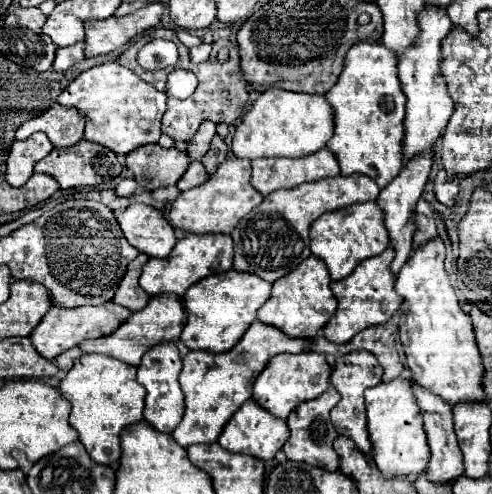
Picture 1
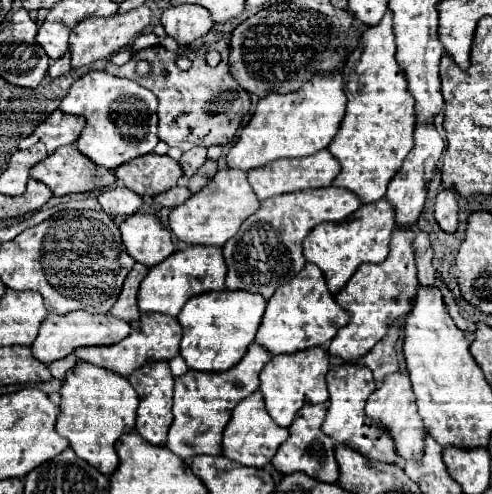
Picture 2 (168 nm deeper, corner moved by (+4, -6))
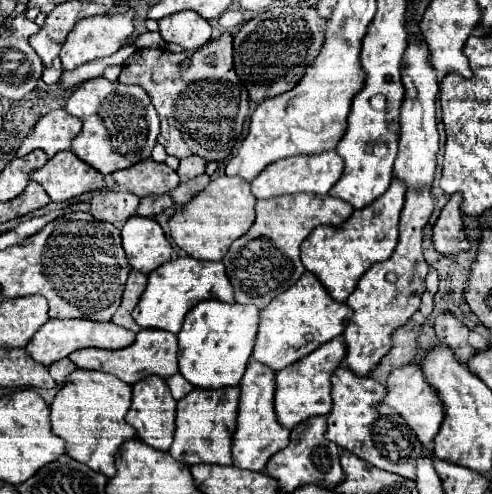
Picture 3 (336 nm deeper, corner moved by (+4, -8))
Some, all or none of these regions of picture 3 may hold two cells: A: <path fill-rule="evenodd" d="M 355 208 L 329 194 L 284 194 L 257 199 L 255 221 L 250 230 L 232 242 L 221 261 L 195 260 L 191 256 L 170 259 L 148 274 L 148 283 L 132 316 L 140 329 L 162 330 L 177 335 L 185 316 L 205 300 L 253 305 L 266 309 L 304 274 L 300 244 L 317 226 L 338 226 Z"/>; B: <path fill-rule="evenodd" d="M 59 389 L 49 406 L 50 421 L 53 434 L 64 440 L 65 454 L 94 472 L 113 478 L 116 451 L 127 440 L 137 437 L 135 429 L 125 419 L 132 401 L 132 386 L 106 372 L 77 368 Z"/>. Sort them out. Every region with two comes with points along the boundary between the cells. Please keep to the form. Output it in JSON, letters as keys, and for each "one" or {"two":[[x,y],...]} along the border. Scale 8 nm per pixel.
{"A":{"two":[[221,260],[225,276],[232,286],[235,300]]},"B":"one"}

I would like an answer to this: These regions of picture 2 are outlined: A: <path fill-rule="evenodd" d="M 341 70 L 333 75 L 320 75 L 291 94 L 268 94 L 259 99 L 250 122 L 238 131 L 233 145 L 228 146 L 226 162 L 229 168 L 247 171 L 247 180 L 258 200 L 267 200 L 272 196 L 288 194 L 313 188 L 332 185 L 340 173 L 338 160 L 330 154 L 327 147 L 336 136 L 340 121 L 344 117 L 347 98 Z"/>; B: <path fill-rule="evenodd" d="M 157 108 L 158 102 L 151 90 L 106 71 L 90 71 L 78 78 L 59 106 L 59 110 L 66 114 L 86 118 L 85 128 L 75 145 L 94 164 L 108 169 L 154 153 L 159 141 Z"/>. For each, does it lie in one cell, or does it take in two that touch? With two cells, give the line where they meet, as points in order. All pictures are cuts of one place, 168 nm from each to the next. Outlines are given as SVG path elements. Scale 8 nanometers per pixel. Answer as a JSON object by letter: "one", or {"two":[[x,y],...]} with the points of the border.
{"A":{"two":[[326,149],[320,149],[303,157],[280,157],[247,171]]},"B":"one"}

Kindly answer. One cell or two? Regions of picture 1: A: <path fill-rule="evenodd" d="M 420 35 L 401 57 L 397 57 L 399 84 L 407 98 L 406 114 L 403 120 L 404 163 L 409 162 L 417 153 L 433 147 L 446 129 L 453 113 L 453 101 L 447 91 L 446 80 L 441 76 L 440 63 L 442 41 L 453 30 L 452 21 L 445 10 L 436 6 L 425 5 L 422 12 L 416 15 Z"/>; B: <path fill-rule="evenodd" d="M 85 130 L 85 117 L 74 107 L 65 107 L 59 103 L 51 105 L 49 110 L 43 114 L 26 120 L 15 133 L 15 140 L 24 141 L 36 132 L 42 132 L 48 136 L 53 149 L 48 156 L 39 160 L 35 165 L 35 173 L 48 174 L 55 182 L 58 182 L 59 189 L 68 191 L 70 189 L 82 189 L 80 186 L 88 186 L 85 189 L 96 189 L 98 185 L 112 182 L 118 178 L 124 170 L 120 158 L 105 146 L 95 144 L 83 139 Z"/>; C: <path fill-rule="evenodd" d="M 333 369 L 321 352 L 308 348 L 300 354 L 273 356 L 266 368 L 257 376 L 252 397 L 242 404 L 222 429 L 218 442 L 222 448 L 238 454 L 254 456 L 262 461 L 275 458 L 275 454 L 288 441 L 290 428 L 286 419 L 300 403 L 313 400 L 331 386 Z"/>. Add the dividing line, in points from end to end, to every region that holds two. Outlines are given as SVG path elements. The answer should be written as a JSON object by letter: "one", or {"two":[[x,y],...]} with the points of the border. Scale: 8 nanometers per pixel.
{"A":"one","B":{"two":[[82,139],[66,147],[53,149]]},"C":{"two":[[252,396],[267,411],[285,420]]}}

